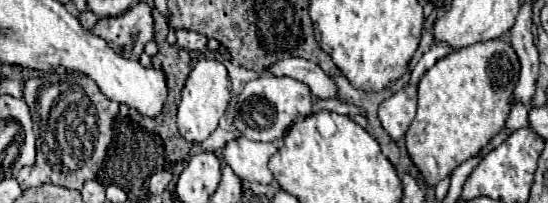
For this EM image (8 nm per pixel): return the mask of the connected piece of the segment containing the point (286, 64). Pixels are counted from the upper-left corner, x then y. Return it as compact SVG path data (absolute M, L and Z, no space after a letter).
M287 58L277 62L273 68L269 68L275 76L291 76L311 88L311 92L317 98L335 98L335 84L333 80L315 64L305 58Z

